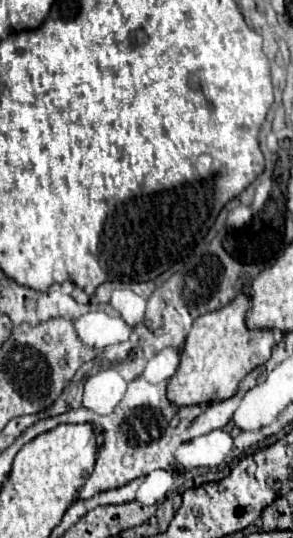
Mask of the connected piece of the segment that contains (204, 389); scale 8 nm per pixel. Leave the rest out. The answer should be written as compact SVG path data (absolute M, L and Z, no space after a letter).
M237 295L225 307L201 315L187 335L181 363L177 373L169 379L167 395L177 405L197 405L229 399L237 393L239 381L263 365L271 357L273 331L271 329L249 329L245 325L245 313L251 307L247 295Z

